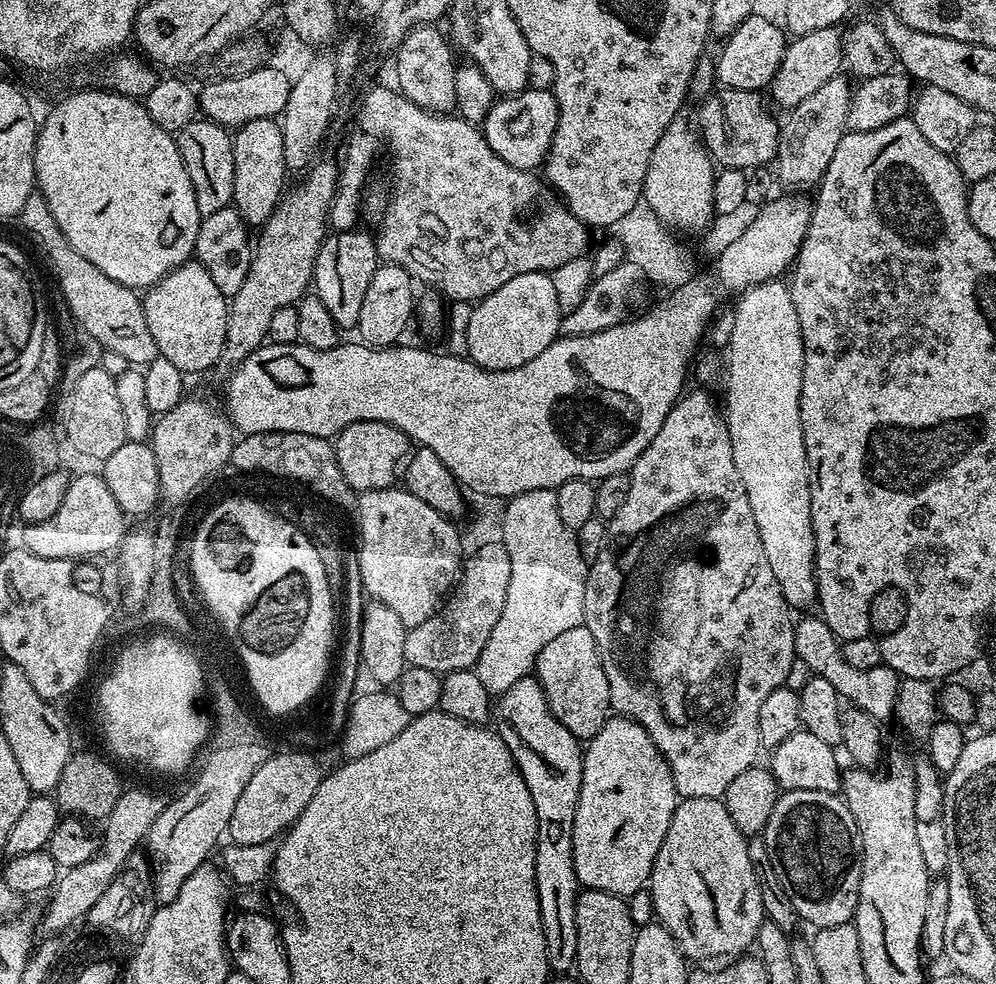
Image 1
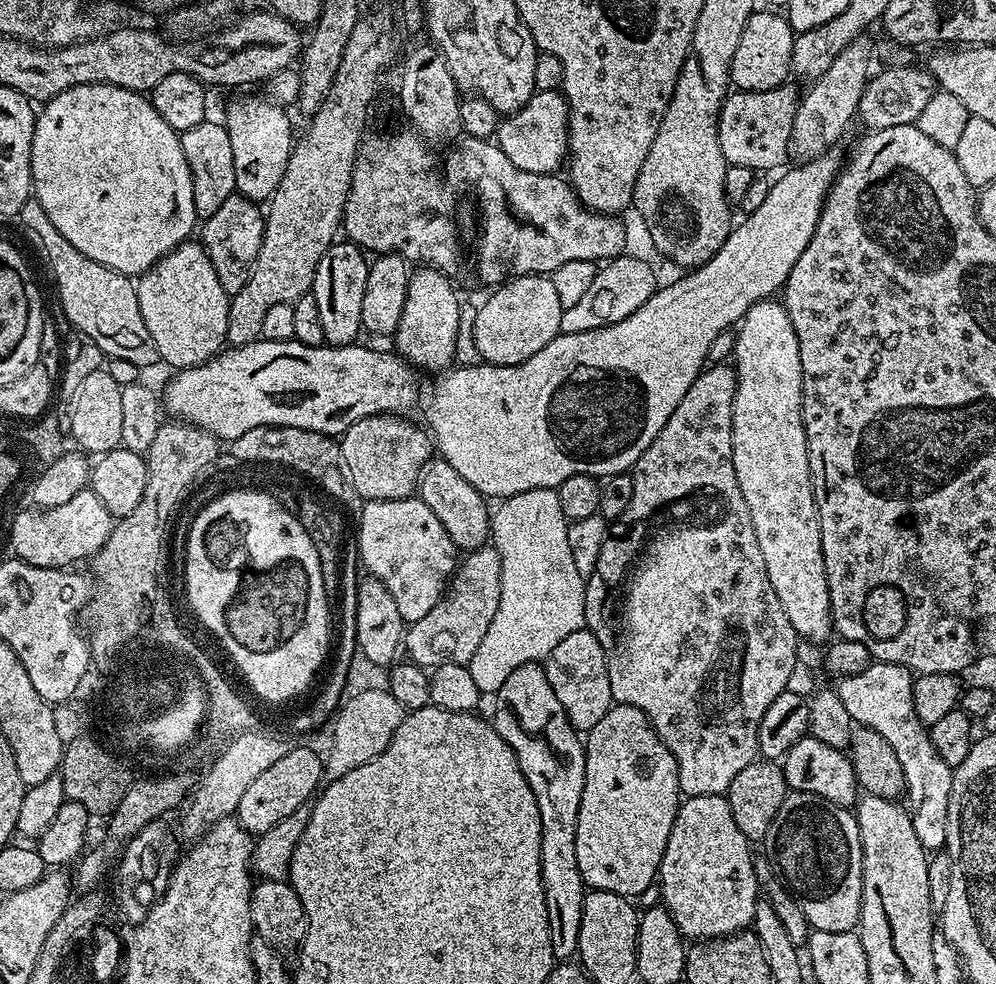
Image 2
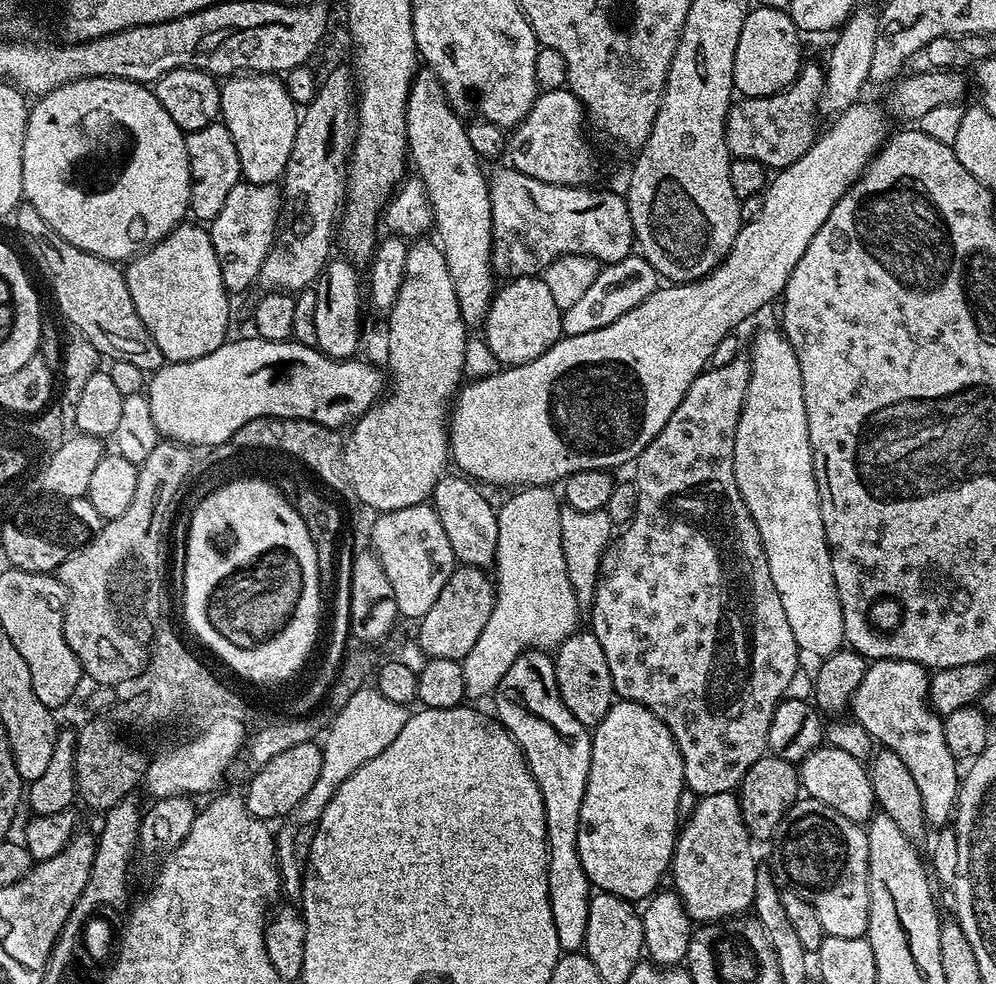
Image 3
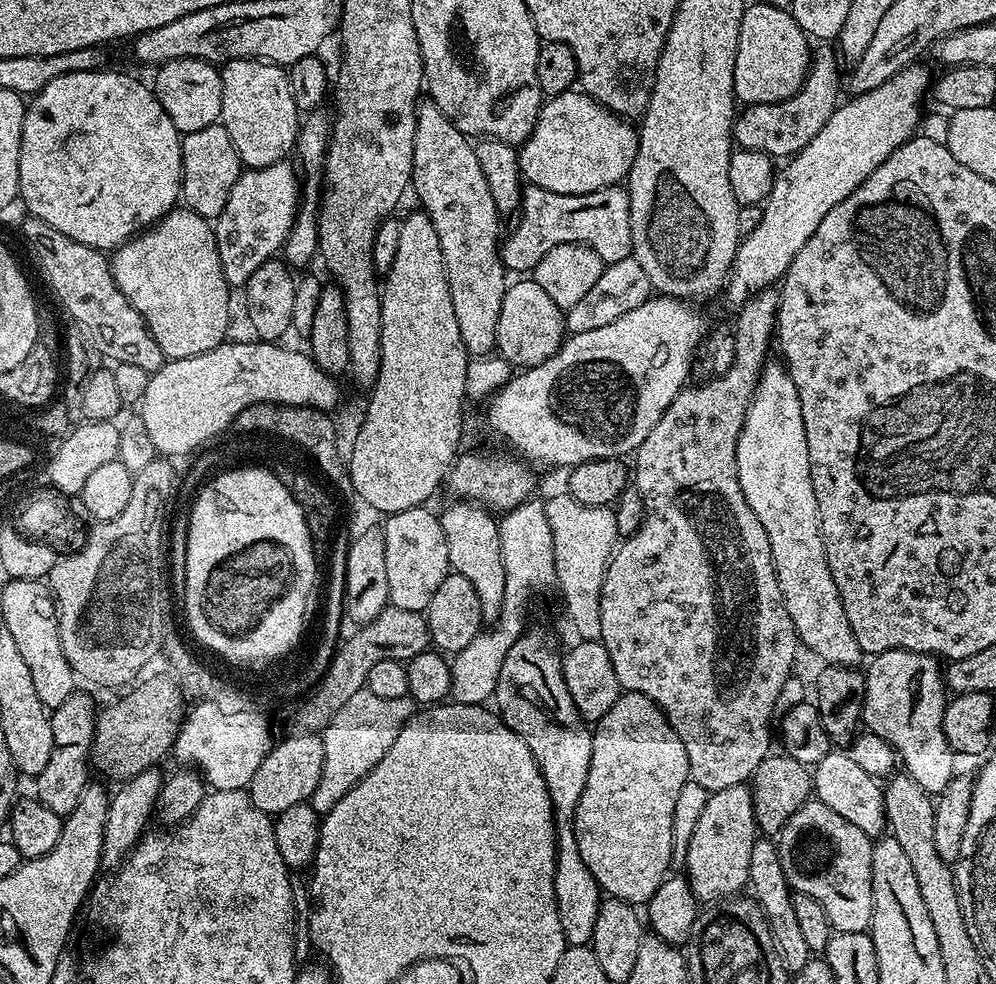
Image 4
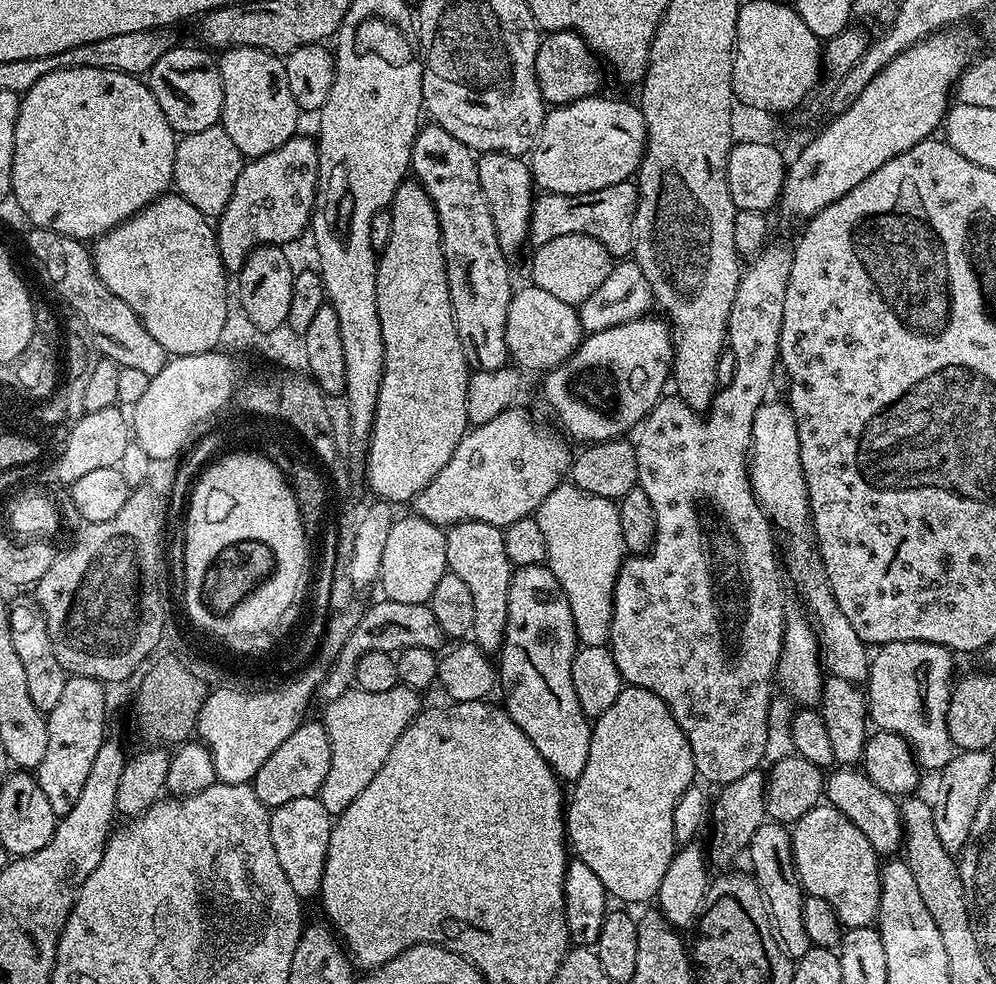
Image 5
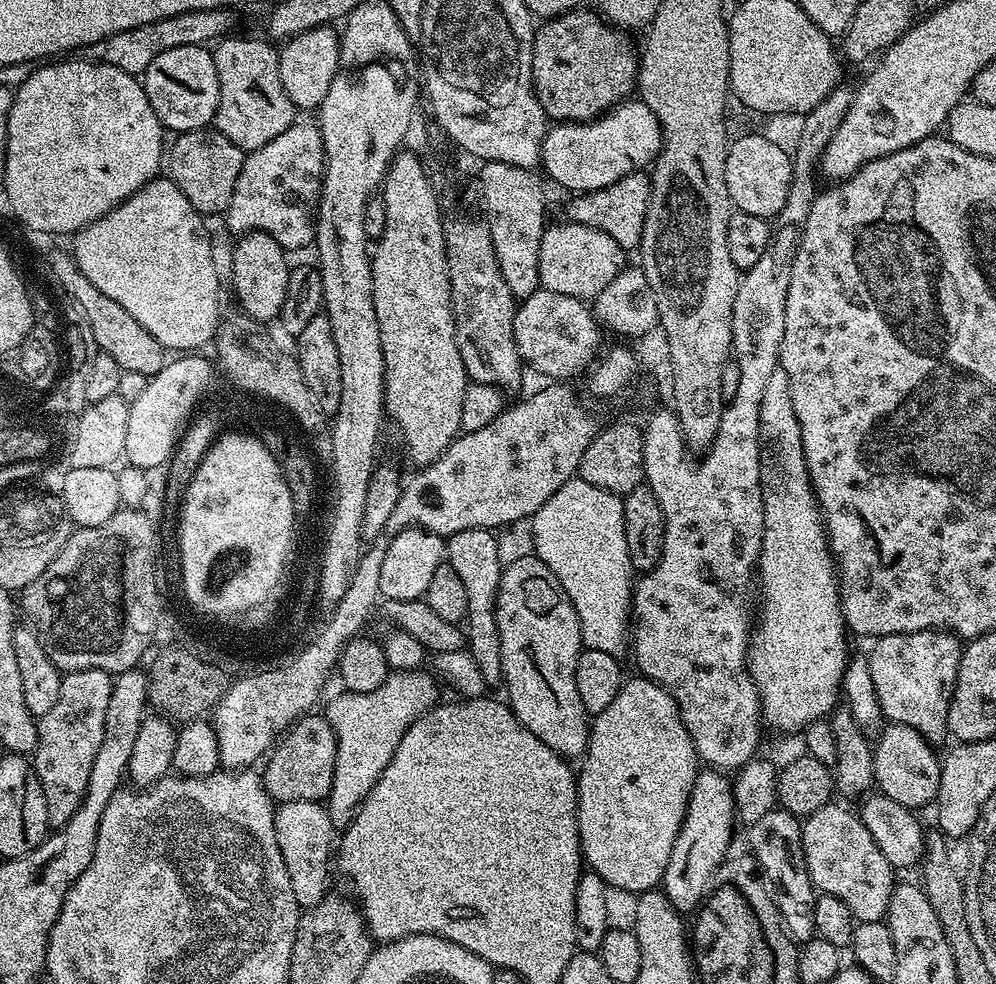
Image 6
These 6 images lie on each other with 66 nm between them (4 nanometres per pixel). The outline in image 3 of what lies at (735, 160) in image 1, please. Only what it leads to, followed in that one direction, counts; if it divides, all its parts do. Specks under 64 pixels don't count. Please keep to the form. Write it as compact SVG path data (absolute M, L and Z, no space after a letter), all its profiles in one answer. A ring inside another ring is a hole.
M801 63L796 81L783 92L772 96L740 98L728 110L726 142L728 151L738 160L753 160L765 169L779 170L798 162L806 150L816 141L816 114L824 90L825 69L819 64Z

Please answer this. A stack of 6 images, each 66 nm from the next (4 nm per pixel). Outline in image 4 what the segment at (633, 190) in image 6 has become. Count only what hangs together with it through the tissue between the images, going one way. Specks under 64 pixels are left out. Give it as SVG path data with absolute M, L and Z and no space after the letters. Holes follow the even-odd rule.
M528 186L523 189L516 218L512 233L503 237L500 246L500 260L509 273L531 273L543 256L559 244L584 244L594 249L605 265L622 262L632 256L630 198L624 186L577 196L554 194L554 190Z

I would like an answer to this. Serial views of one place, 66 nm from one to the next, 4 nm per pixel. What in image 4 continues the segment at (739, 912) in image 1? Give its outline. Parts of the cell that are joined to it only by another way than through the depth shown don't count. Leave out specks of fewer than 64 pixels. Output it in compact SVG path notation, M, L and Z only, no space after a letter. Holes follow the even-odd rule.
M747 783L726 786L726 790L711 793L707 799L696 816L684 864L688 867L688 885L697 901L719 902L743 893L749 887L750 850L758 838L758 829L754 818L752 789Z

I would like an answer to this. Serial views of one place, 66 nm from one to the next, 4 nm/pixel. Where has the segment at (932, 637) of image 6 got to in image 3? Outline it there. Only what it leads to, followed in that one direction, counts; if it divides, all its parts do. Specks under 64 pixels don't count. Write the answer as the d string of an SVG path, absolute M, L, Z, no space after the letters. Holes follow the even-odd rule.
M873 660L869 663L862 682L854 690L850 701L850 716L856 723L872 735L877 745L890 749L902 762L906 762L906 770L910 770L914 783L918 786L918 794L922 796L922 810L924 819L929 825L944 826L954 814L956 794L960 790L961 777L956 776L958 761L954 754L950 754L950 746L946 746L944 721L932 711L928 699L929 669L918 662L909 660Z

